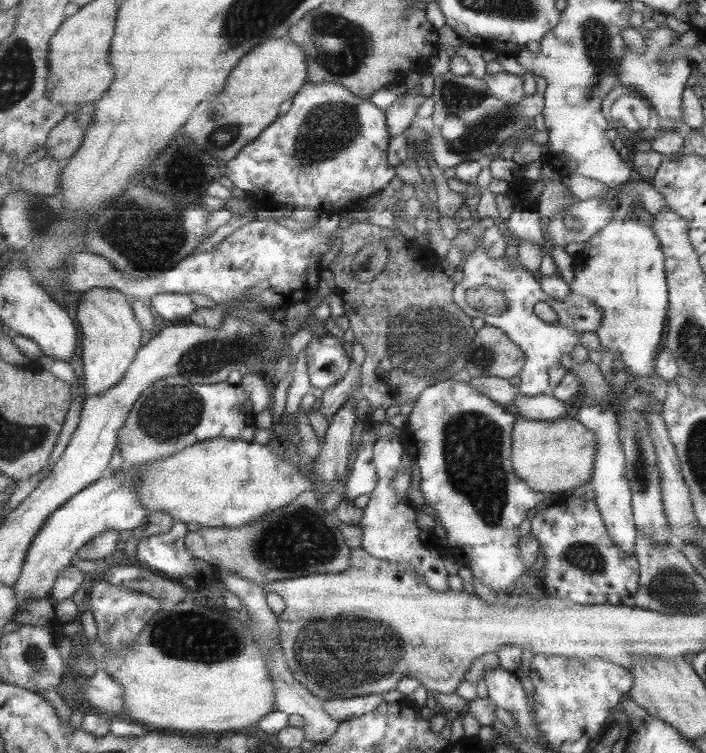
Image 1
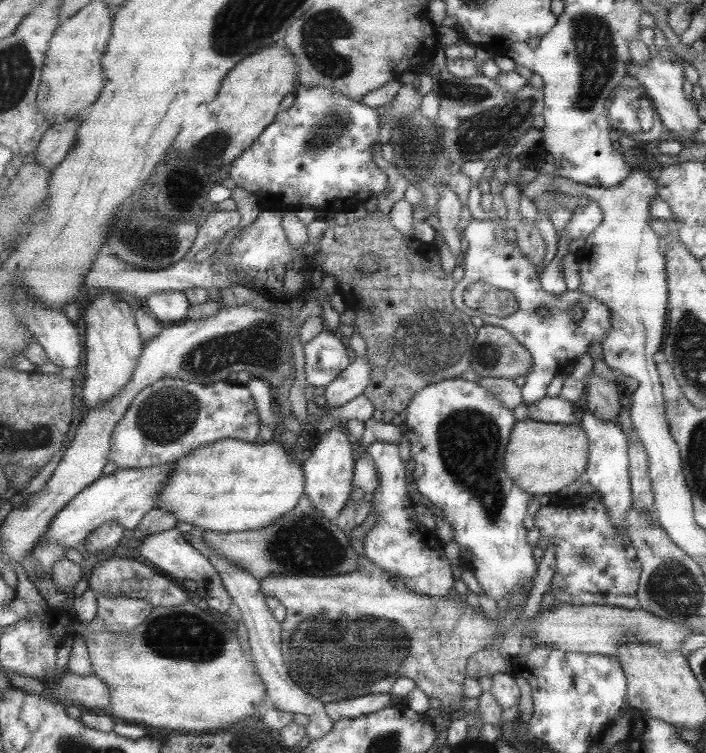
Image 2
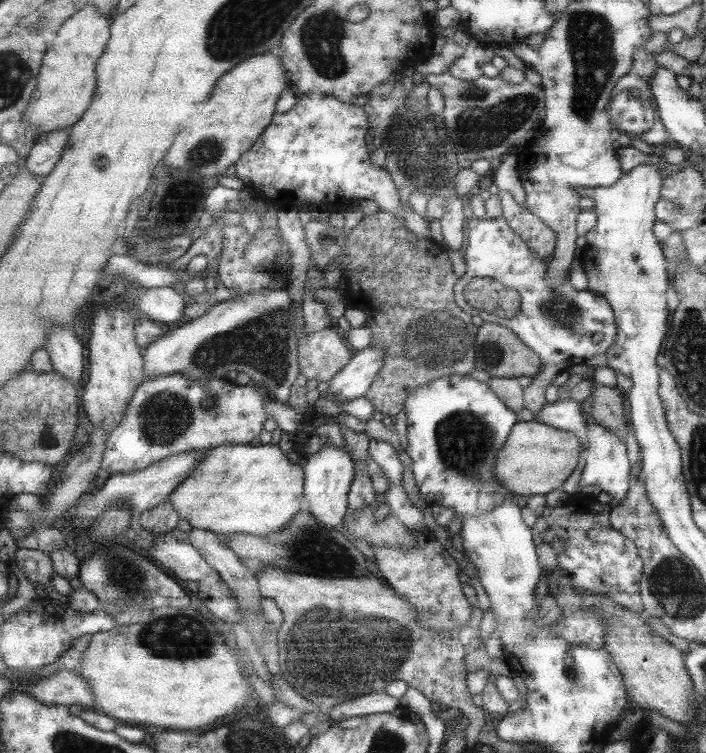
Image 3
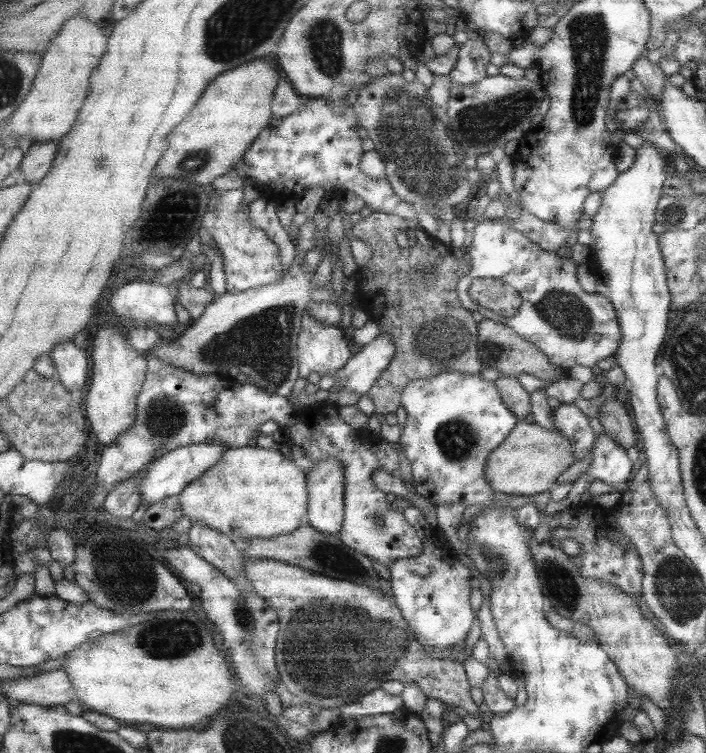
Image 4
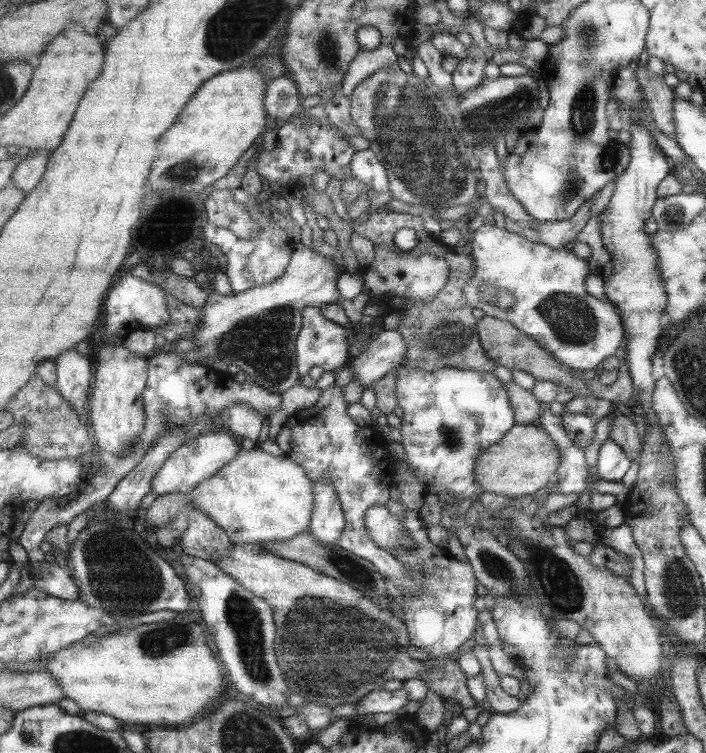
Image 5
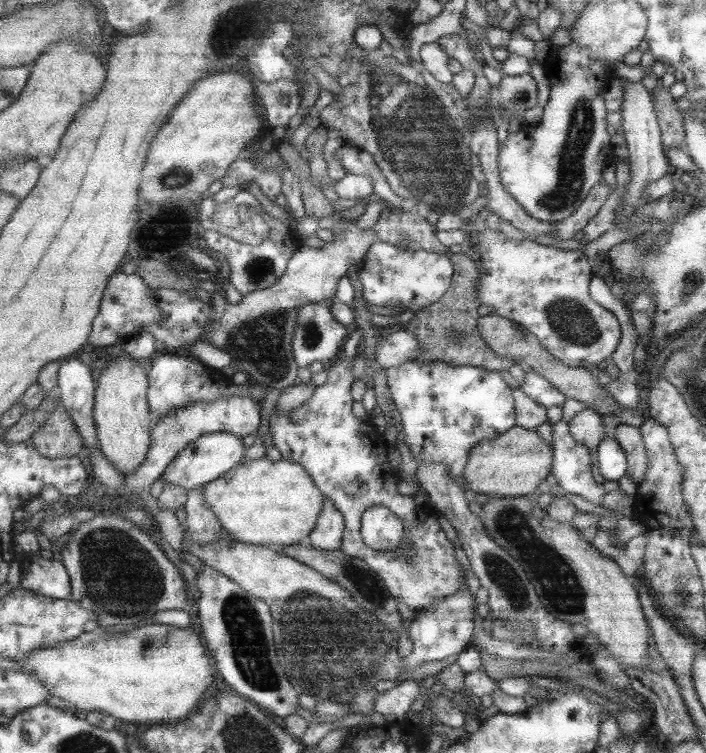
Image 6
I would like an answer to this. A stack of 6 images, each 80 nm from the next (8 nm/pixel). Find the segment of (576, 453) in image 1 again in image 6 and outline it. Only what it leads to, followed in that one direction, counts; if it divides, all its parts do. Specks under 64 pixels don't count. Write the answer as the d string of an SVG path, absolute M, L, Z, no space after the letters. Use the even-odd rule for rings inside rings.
M519 425L511 427L499 438L485 440L477 445L470 454L464 477L470 484L472 494L489 494L489 496L526 496L531 495L537 486L544 484L544 479L553 466L553 449L535 433L535 430L521 428Z

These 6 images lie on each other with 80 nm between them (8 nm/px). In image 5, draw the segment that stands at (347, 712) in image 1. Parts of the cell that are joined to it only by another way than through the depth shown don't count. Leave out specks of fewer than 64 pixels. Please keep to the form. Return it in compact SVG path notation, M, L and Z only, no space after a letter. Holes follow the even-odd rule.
M384 688L381 690L371 691L365 698L357 703L357 718L365 716L365 714L389 714L389 712L397 712L405 706L405 702L409 700L406 688L389 692Z

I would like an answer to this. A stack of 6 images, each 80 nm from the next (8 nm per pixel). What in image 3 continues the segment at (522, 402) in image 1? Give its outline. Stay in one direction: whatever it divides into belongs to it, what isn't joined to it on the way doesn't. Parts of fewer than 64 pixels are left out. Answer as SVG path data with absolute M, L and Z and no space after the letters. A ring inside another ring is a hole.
M558 399L553 404L545 404L532 420L565 432L572 432L572 435L580 440L580 445L586 447L586 421L575 400Z

